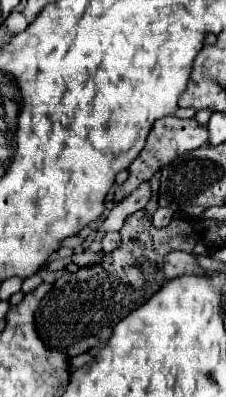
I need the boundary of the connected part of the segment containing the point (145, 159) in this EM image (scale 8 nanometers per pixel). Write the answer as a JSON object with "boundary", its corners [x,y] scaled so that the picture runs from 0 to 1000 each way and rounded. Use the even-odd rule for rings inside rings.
{"boundary":[[[730,292],[730,297],[704,297],[677,317],[677,327],[659,332],[659,348],[650,348],[650,363],[642,373],[624,378],[624,388],[606,393],[606,403],[588,403],[588,413],[571,418],[571,448],[562,458],[544,458],[535,469],[518,469],[509,479],[509,499],[500,509],[535,509],[553,494],[571,494],[624,458],[650,458],[704,423],[739,418],[748,408],[765,408],[783,393],[836,383],[836,378],[863,378],[898,363],[925,358],[925,327],[907,312],[889,307],[863,307],[863,297],[783,297],[783,292]]]}

